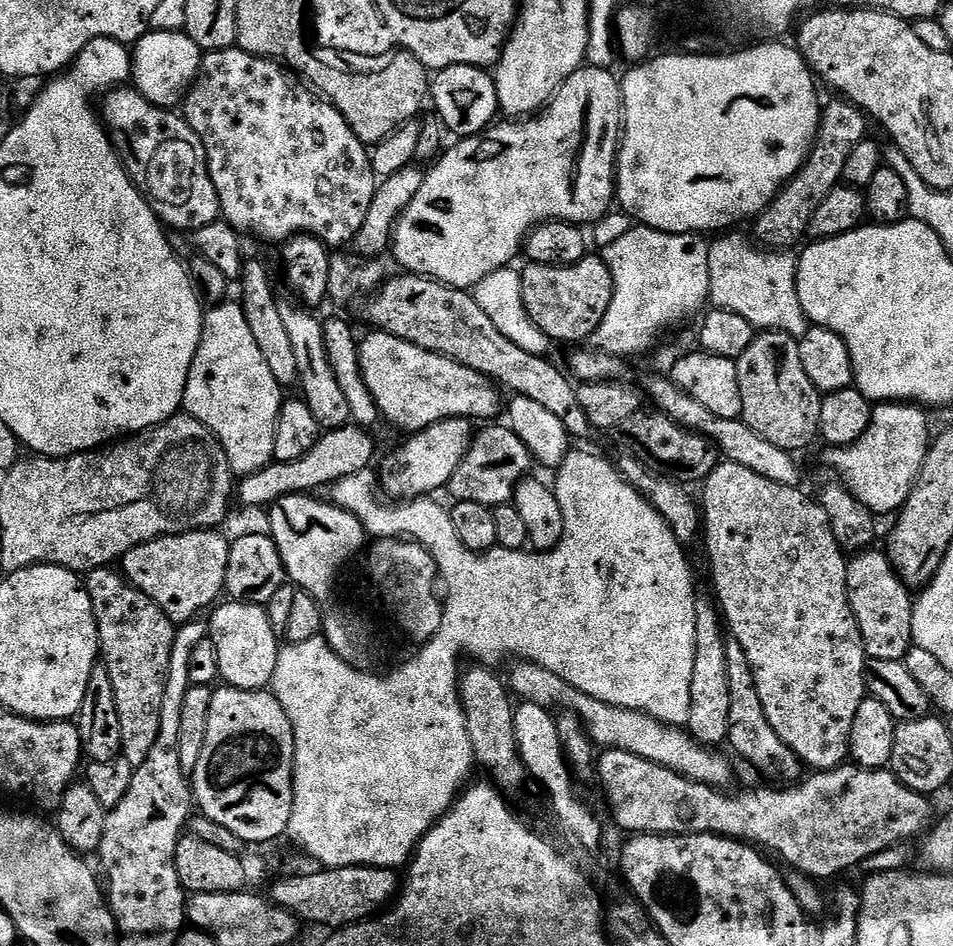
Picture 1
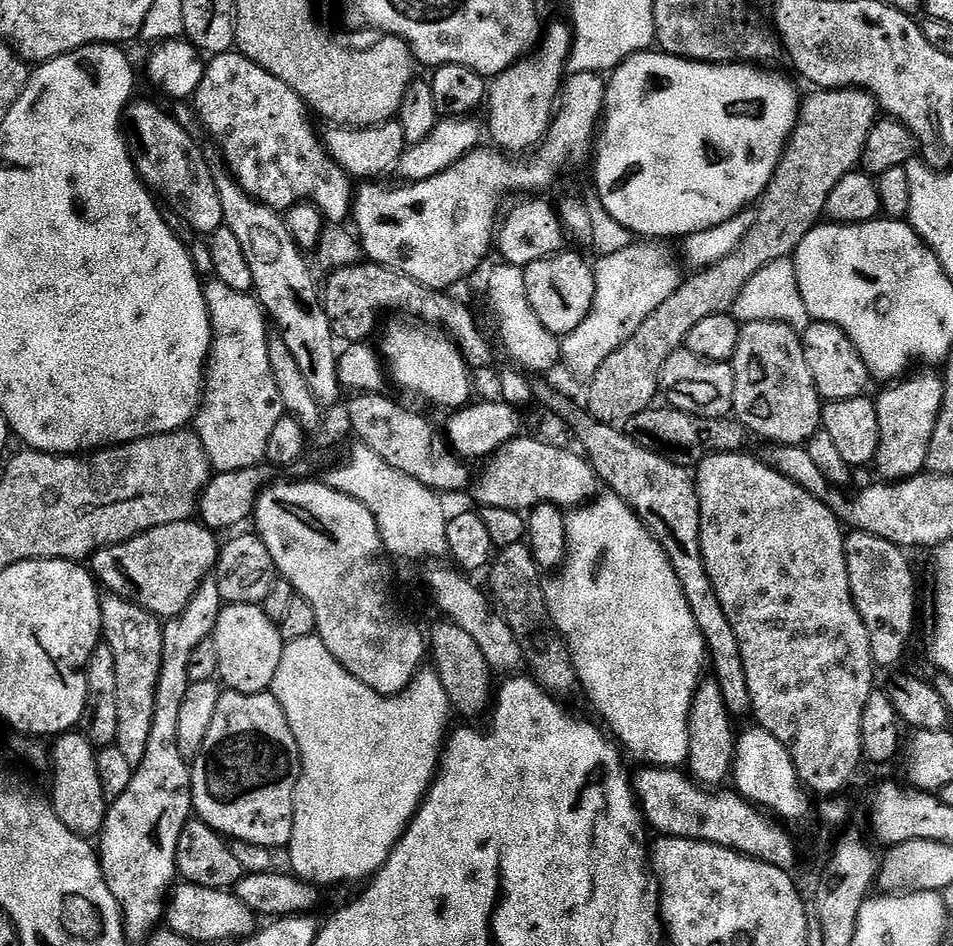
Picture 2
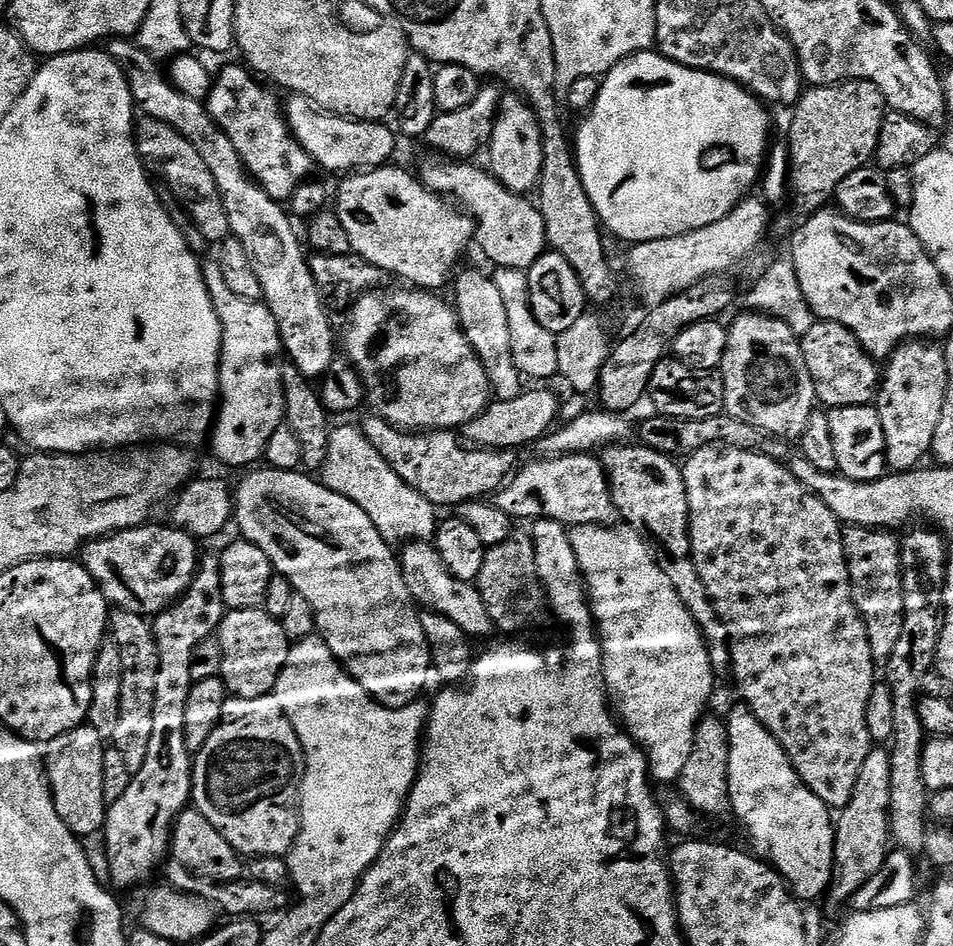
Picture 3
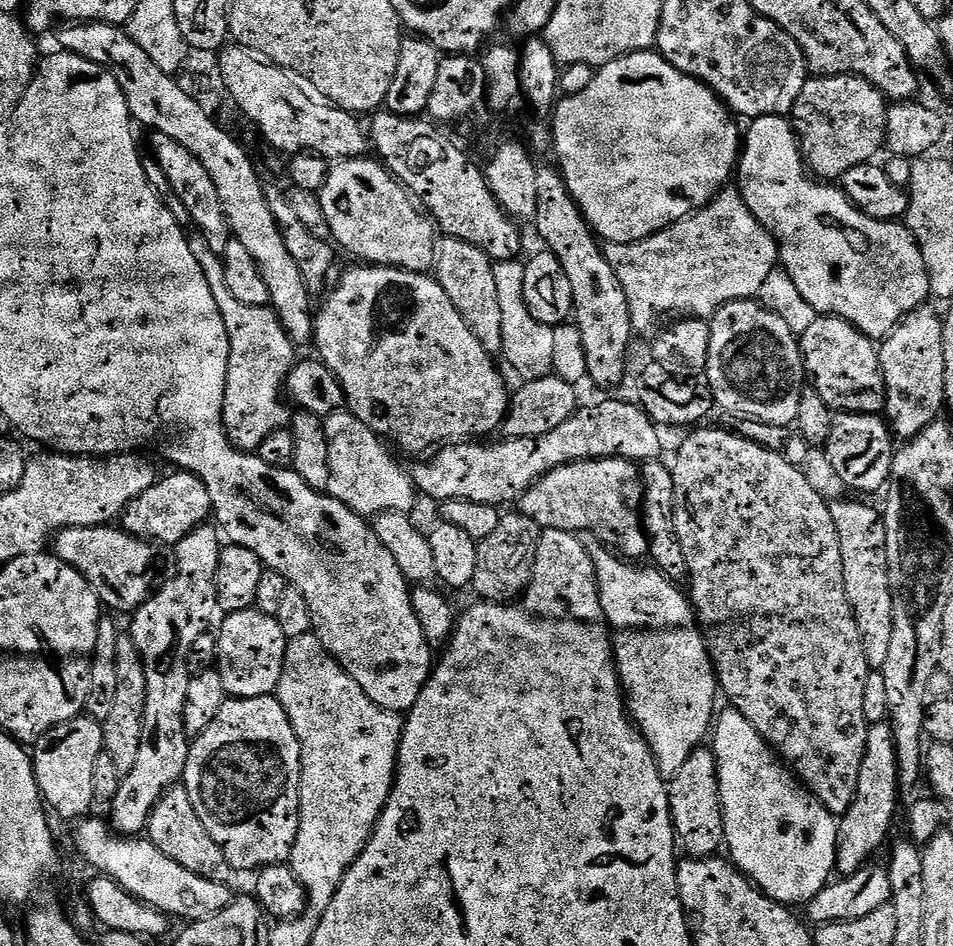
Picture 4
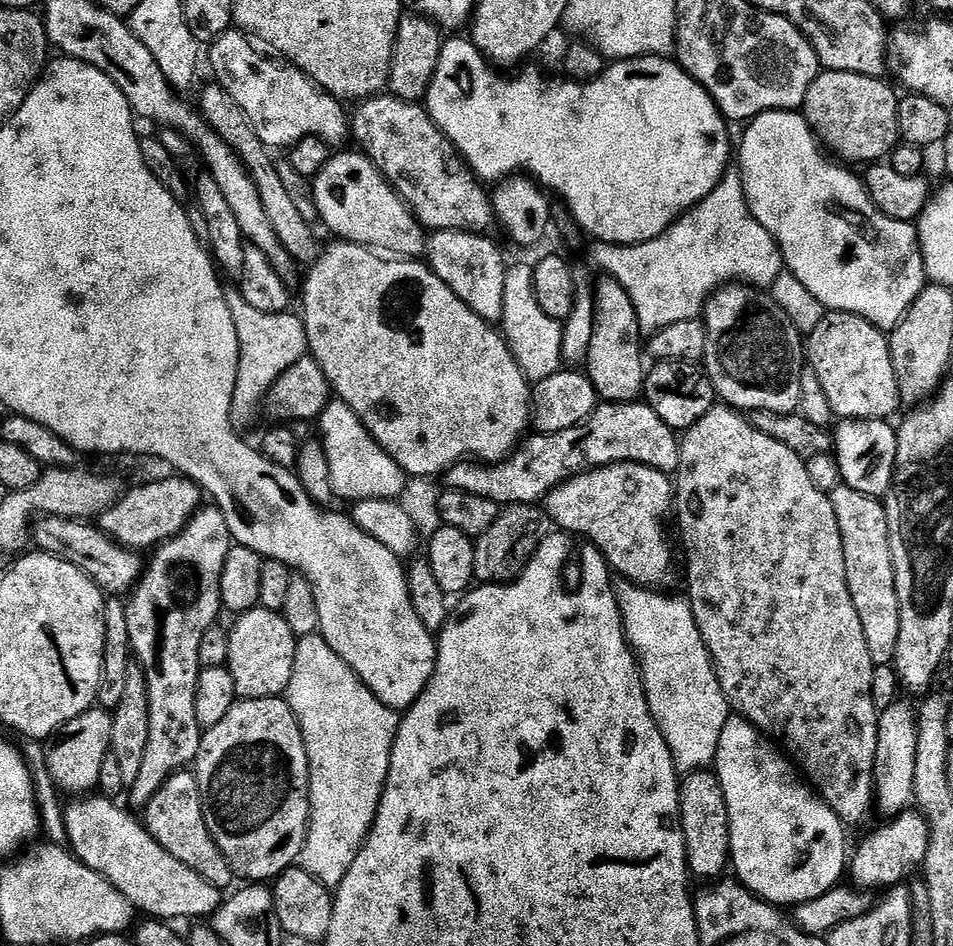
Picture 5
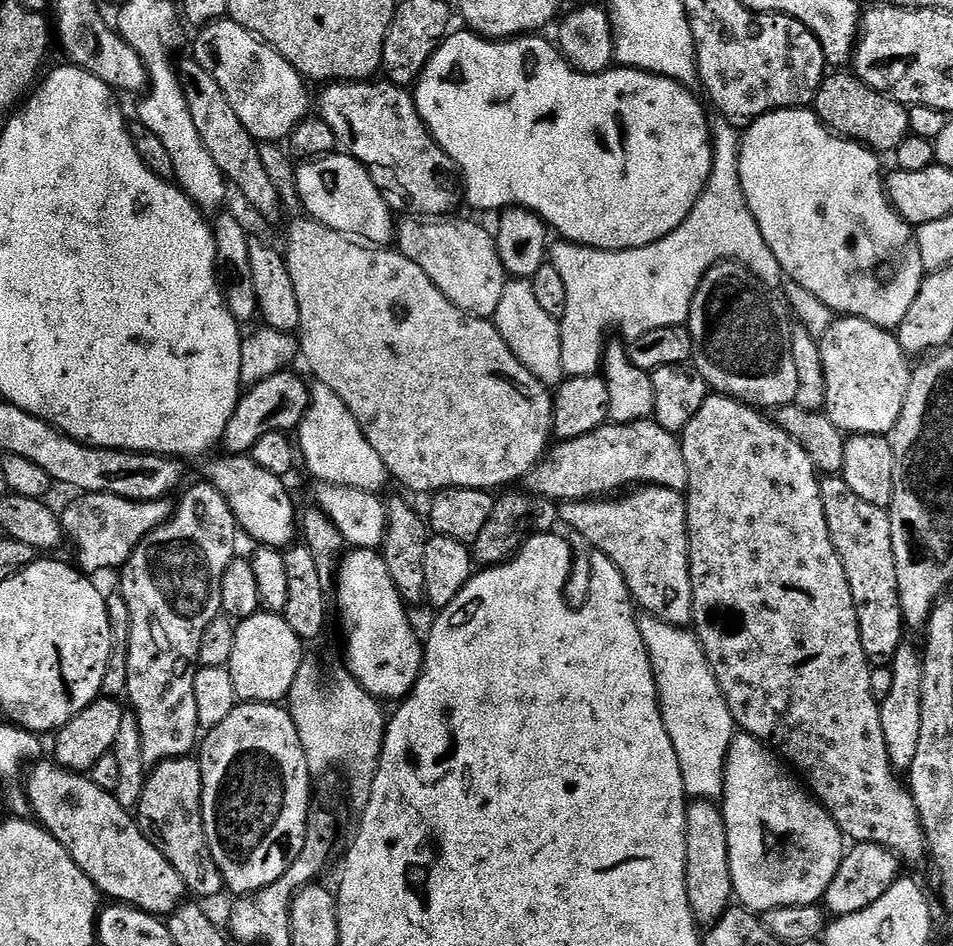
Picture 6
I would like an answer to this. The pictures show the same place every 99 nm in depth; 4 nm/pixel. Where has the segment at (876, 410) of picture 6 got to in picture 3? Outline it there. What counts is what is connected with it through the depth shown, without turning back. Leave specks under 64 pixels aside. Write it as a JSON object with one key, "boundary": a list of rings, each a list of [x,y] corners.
{"boundary":[[[817,319],[807,334],[799,337],[799,342],[802,358],[806,358],[806,370],[810,370],[814,382],[816,399],[825,409],[871,405],[877,399],[882,384],[881,369],[846,326],[832,320]]]}

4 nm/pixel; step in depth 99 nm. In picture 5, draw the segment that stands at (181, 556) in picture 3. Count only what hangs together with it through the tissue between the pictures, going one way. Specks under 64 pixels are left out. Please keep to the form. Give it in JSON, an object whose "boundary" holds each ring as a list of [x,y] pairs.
{"boundary":[[[41,515],[37,520],[40,521],[37,524],[35,521],[30,528],[31,543],[41,552],[49,552],[51,556],[57,556],[74,566],[78,566],[78,570],[82,570],[82,574],[90,577],[105,593],[124,594],[120,592],[126,591],[125,593],[127,593],[137,583],[137,553],[118,546],[97,527],[92,525],[91,528],[88,525],[91,523],[80,518],[46,515]]]}

